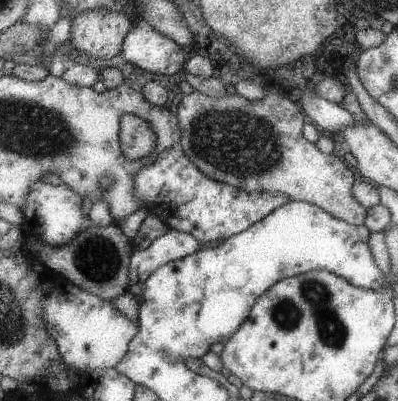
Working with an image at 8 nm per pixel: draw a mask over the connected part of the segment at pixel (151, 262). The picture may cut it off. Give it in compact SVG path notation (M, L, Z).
M167 228L167 233L157 237L145 249L132 249L129 256L130 281L129 291L141 303L143 282L156 267L161 267L171 260L178 260L195 253L200 242L188 233Z

